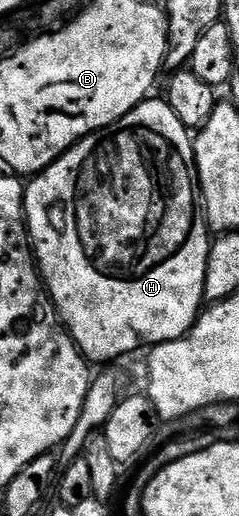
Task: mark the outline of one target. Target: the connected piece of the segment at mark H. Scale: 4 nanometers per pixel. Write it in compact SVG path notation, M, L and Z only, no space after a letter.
M149 97L145 99L144 102L138 104L133 111L126 113L126 117L122 117L116 123L111 123L108 127L103 127L101 131L95 131L93 135L88 135L84 139L78 140L78 142L76 142L68 152L64 155L59 155L56 160L54 160L53 163L45 169L45 171L41 171L39 175L35 176L35 178L33 178L31 182L25 186L24 217L28 224L28 237L32 245L34 258L39 266L45 288L48 294L52 296L52 304L55 305L56 312L60 314L61 323L68 328L69 335L71 335L72 340L76 342L77 347L80 348L81 355L93 364L104 363L100 365L108 365L111 364L108 363L111 359L120 359L123 355L128 355L131 351L138 350L139 347L146 346L145 348L147 348L149 345L169 343L175 339L180 339L183 335L187 335L188 332L192 330L192 326L196 323L197 319L200 318L202 308L206 303L204 297L204 286L206 285L206 265L208 264L208 254L212 248L210 238L208 239L208 235L210 236L210 228L208 220L204 214L204 208L200 197L200 180L196 177L196 148L194 146L193 136L190 134L189 128L184 127L182 125L182 121L178 121L178 113L174 113L172 106L169 105L169 103L167 103L163 98L155 99L155 97Z

